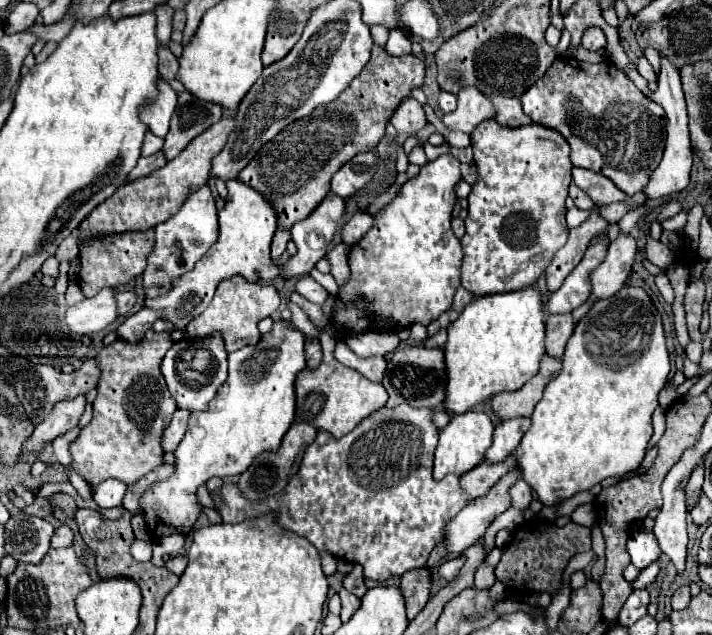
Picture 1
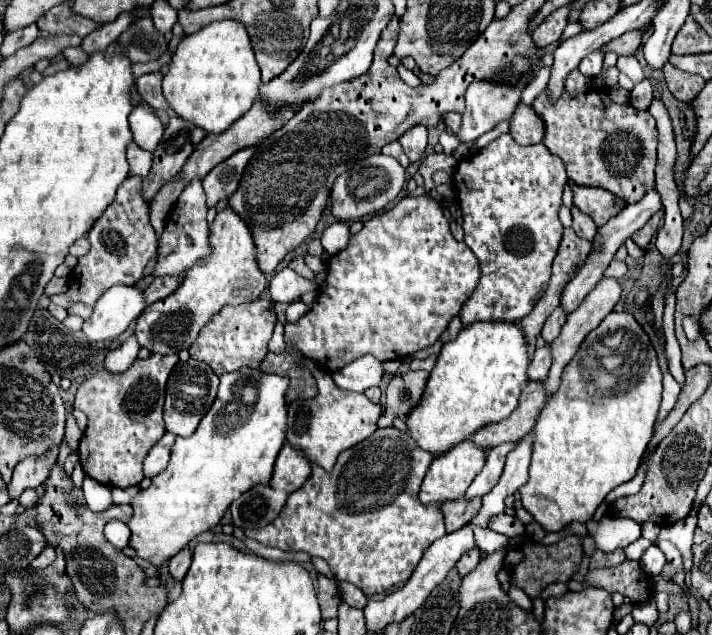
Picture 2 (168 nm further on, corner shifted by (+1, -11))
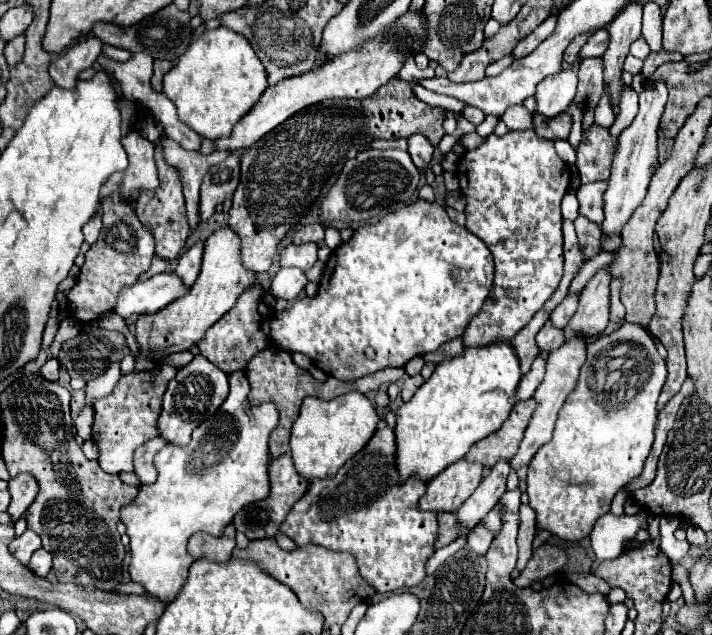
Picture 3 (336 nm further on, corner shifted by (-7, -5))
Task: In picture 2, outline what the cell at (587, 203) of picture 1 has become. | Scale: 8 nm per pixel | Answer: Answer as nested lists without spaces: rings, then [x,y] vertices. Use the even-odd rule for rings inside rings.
[[[572,207],[572,219],[574,219],[572,229],[576,231],[576,235],[592,241],[594,235],[596,235],[596,225],[594,225],[594,221],[590,219],[590,215],[578,211],[578,207]]]

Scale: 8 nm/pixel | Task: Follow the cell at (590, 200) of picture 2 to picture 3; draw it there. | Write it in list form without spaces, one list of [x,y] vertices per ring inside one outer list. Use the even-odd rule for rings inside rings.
[[[606,181],[600,183],[586,183],[580,185],[578,189],[578,203],[580,203],[580,215],[584,215],[586,219],[594,221],[594,223],[602,223],[604,221],[604,191],[606,191]]]

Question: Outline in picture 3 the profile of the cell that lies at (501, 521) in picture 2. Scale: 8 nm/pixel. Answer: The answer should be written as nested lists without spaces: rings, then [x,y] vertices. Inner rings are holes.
[[[438,513],[438,537],[436,537],[436,549],[446,547],[454,541],[454,537],[458,535],[458,523],[456,523],[456,515],[452,513]]]

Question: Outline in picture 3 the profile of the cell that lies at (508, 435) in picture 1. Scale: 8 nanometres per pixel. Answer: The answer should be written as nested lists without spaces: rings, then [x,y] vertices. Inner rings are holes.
[[[498,461],[498,465],[488,471],[488,475],[482,479],[482,483],[472,493],[472,497],[466,499],[464,505],[456,511],[456,521],[460,525],[458,535],[464,535],[466,531],[470,531],[490,513],[490,509],[506,493],[508,473],[510,473],[510,465],[506,461]]]

